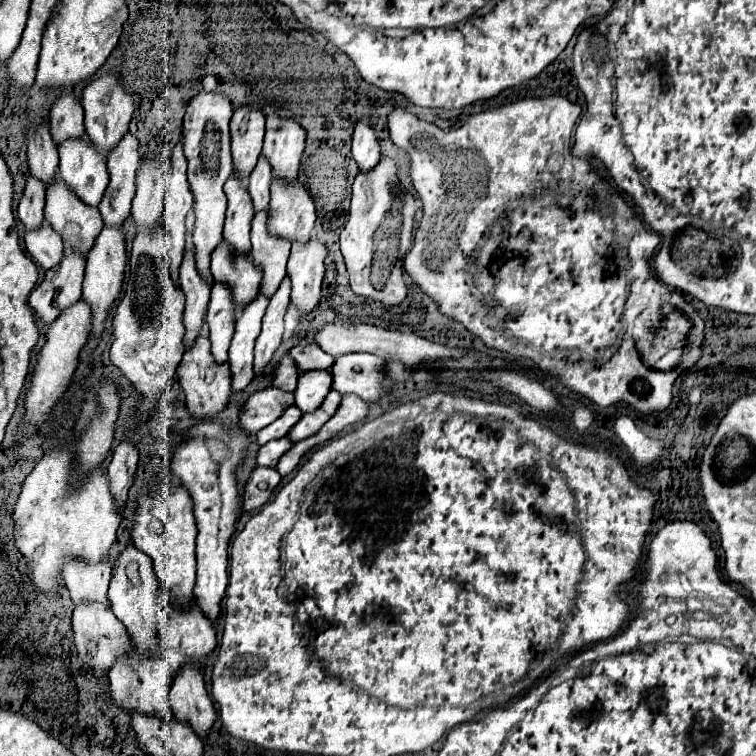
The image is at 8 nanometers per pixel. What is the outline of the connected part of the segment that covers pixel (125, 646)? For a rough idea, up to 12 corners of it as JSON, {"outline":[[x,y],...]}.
{"outline":[[100,603],[72,617],[78,657],[108,681],[132,651],[126,627]]}

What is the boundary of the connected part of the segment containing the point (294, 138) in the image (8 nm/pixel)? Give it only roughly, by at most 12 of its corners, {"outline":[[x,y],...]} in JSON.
{"outline":[[270,115],[262,157],[272,175],[296,181],[306,131]]}

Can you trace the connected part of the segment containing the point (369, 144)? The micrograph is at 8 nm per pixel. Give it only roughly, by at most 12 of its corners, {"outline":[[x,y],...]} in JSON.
{"outline":[[356,125],[352,157],[362,173],[380,161],[376,133]]}

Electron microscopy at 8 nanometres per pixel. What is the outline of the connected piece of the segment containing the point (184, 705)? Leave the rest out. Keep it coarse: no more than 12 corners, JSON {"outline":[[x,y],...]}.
{"outline":[[188,663],[170,687],[176,719],[206,741],[216,709]]}

